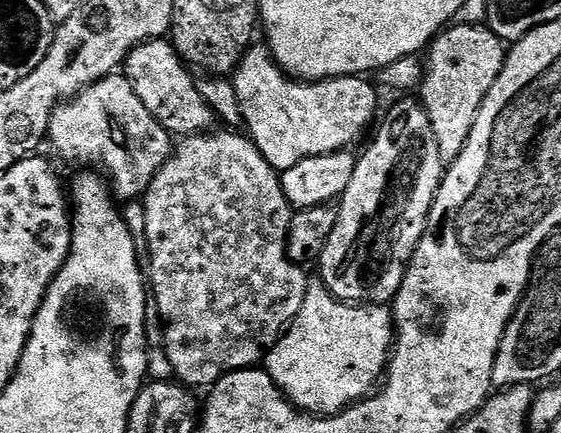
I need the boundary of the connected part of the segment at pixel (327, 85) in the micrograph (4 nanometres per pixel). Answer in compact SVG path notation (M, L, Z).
M251 46L246 52L232 76L232 82L236 89L236 97L240 97L242 121L248 137L256 145L256 149L264 153L268 165L272 165L281 173L292 169L292 165L308 157L351 148L351 144L365 133L366 126L373 121L374 114L378 111L379 88L373 82L370 84L369 78L356 75L342 75L339 79L299 81L287 75L274 62L269 46L258 46Z

